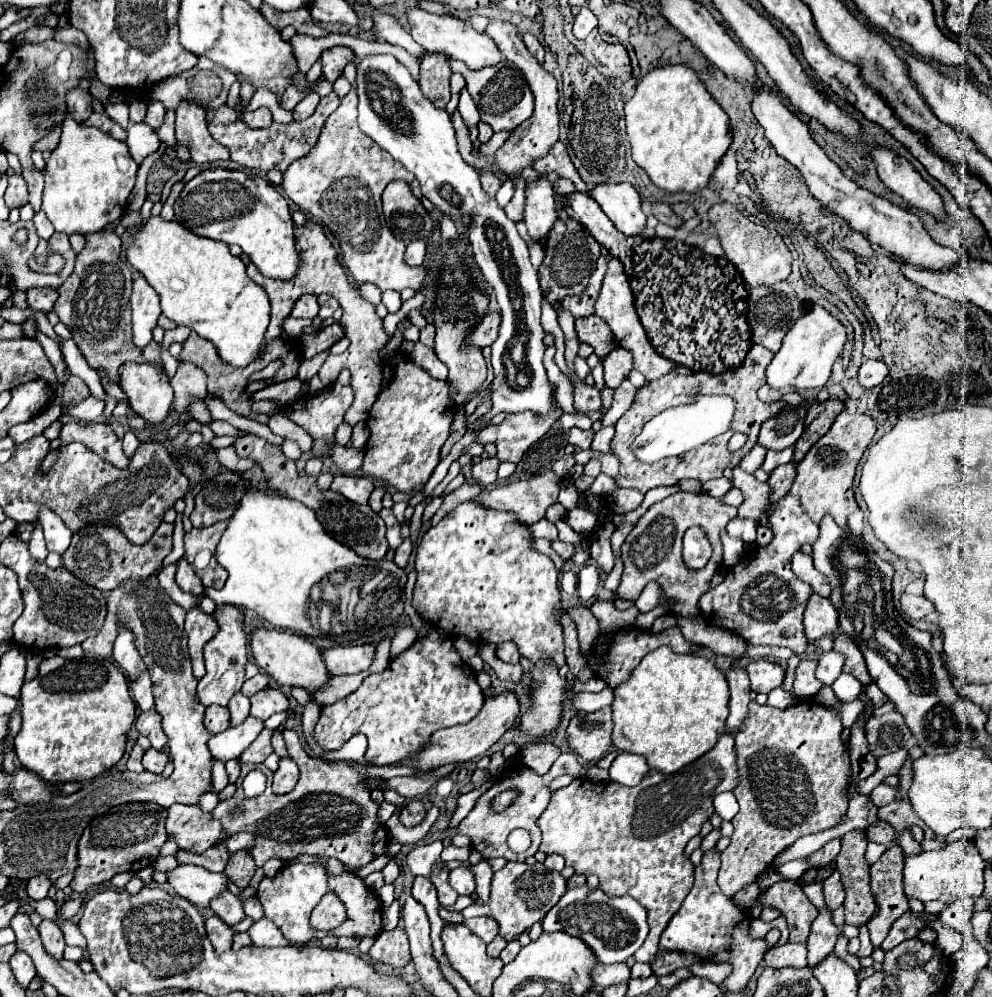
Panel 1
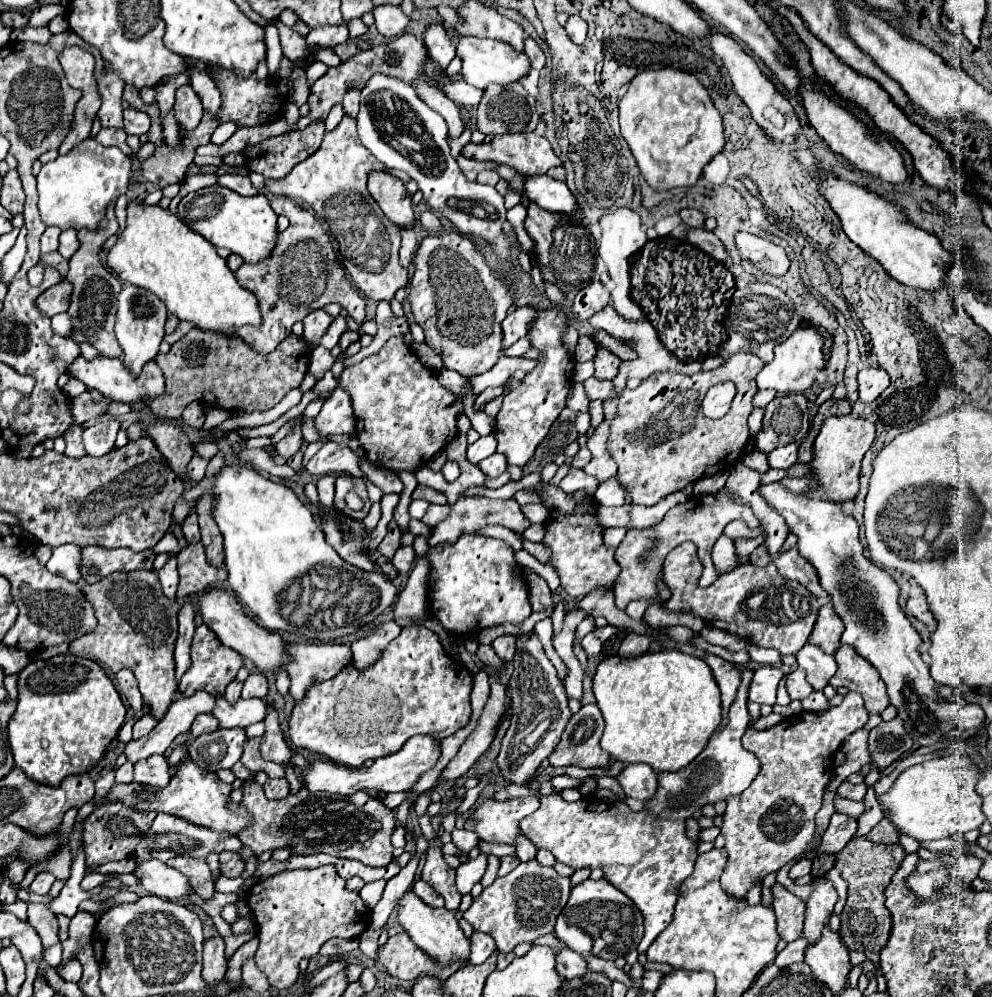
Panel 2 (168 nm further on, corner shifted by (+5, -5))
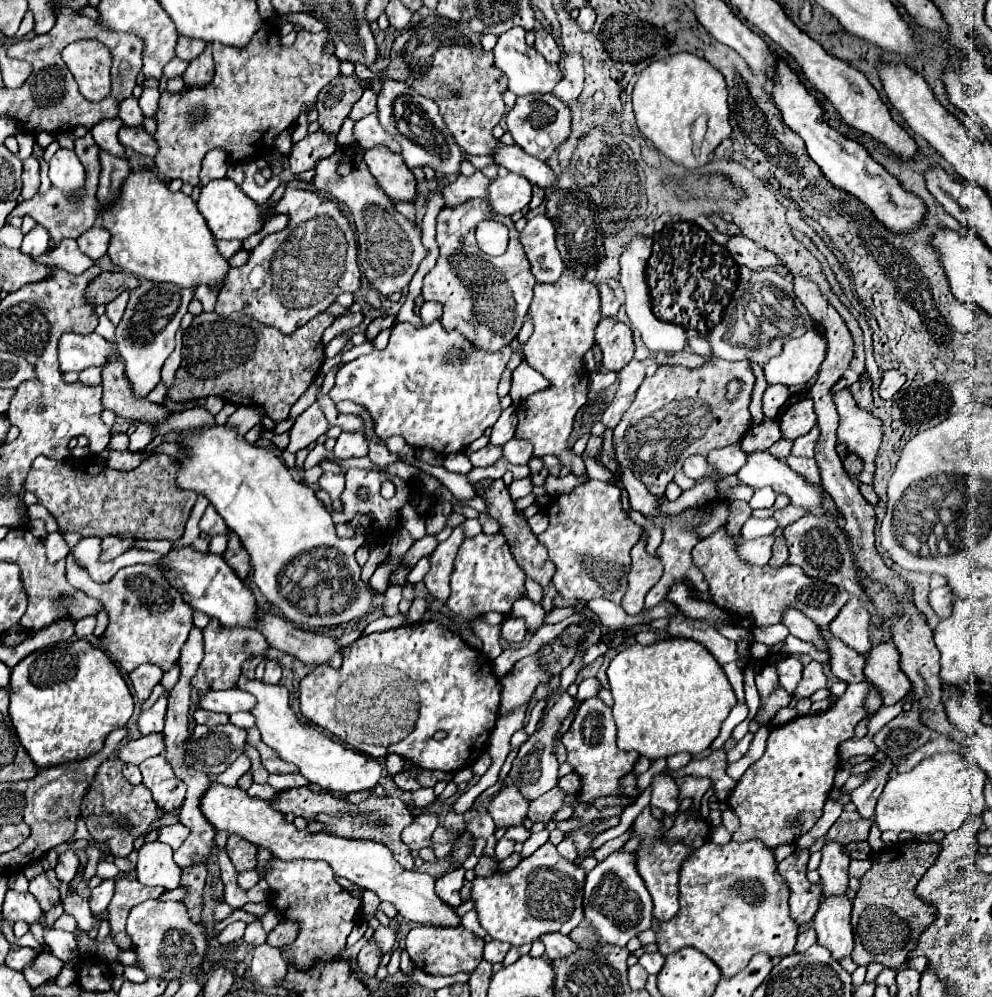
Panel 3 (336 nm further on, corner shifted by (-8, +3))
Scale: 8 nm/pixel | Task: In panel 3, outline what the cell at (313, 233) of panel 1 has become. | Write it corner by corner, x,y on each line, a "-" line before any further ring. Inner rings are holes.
287,186
275,210
291,218
287,228
265,236
247,264
229,270
215,312
219,316
243,312
261,324
291,334
331,306
339,294
361,292
357,238
337,202
315,192

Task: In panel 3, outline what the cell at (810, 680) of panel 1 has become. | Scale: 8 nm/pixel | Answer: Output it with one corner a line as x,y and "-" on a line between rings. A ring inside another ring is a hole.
811,660
805,668
803,668
803,678
795,690
795,698
809,698
815,690
825,688
827,686
827,678
823,674
823,668
819,662

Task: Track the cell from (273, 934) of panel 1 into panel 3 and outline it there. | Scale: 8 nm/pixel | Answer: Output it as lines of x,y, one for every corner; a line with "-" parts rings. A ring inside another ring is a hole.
366,920
357,922
357,924
354,926
353,930
347,938
345,947
348,948
358,942
364,936
364,933
366,932
367,928
368,923

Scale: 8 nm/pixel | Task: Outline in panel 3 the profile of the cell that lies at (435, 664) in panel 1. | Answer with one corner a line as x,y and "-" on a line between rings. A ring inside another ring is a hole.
423,620
417,624
409,624
409,626
401,626
395,630
385,630
385,632
377,632
377,634
369,634
369,636
361,636
359,640
355,640
343,654
343,666
339,670
331,668
331,666
317,666
313,668
303,680
301,680
301,714
307,722
331,732
333,736
337,736
341,742
349,744
353,750
373,756
373,758
381,758
387,754
399,754
403,758
409,758
417,764
418,768
427,768
427,770
443,770
443,772
455,772
461,768
471,766
485,750
489,744
489,736
495,728
495,712
499,708
499,680
493,676
491,670
491,660
487,656
483,656
479,650
469,648
457,634
453,634
447,626
433,622
433,620
-
433,732
447,732
447,736
443,740
433,740

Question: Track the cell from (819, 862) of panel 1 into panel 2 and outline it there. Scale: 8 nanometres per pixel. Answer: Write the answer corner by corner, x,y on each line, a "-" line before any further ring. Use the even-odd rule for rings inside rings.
834,814
830,820
828,830
822,836
820,846
816,848
816,852
826,852
826,854
838,854
856,834
858,822
846,814

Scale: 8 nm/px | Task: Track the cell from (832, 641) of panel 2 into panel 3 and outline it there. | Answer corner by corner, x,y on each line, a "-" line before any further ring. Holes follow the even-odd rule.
853,596
849,602
843,606
843,612
829,624
829,632
843,640
847,646
857,650
859,654
871,650
869,642
869,626
871,626
871,616
863,608
863,604

